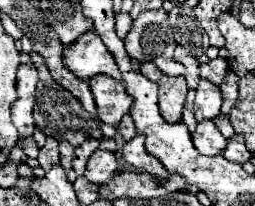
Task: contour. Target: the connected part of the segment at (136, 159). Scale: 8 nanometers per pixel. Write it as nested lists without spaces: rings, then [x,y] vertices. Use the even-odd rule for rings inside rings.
[[[134,136],[132,140],[128,140],[128,142],[124,144],[124,148],[122,148],[122,156],[124,156],[124,160],[126,160],[130,166],[134,166],[134,168],[138,168],[138,170],[142,170],[142,172],[148,172],[148,174],[154,176],[160,184],[166,182],[168,176],[170,176],[170,174],[166,172],[166,168],[162,168],[162,164],[160,164],[156,158],[150,158],[150,154],[146,154],[144,138],[142,138],[142,136]]]

